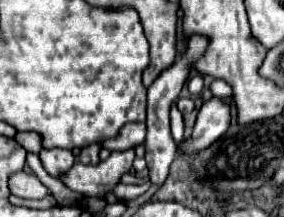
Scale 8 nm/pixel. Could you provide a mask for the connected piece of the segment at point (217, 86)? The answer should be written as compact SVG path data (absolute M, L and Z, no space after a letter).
M212 80L208 88L210 88L214 96L218 97L232 96L232 89L230 88L230 86L226 86L226 82L222 82L222 80Z

